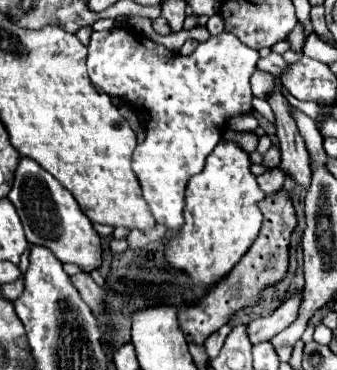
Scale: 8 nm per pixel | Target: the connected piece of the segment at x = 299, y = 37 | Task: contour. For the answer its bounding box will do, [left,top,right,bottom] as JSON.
[288,22,306,54]

